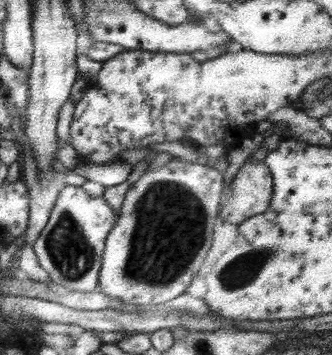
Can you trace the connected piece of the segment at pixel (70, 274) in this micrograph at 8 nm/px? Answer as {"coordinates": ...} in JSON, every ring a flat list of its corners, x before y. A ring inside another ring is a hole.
{"coordinates":[[64,185,57,194,46,226,41,230,32,250,39,265,57,284,78,292,94,291,98,283,106,239,118,215,102,198,92,198,81,186]]}

